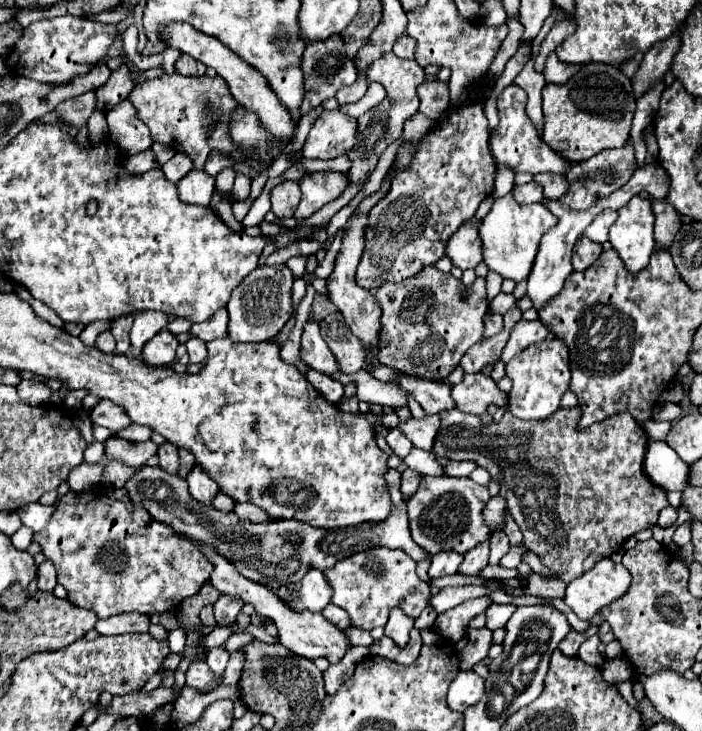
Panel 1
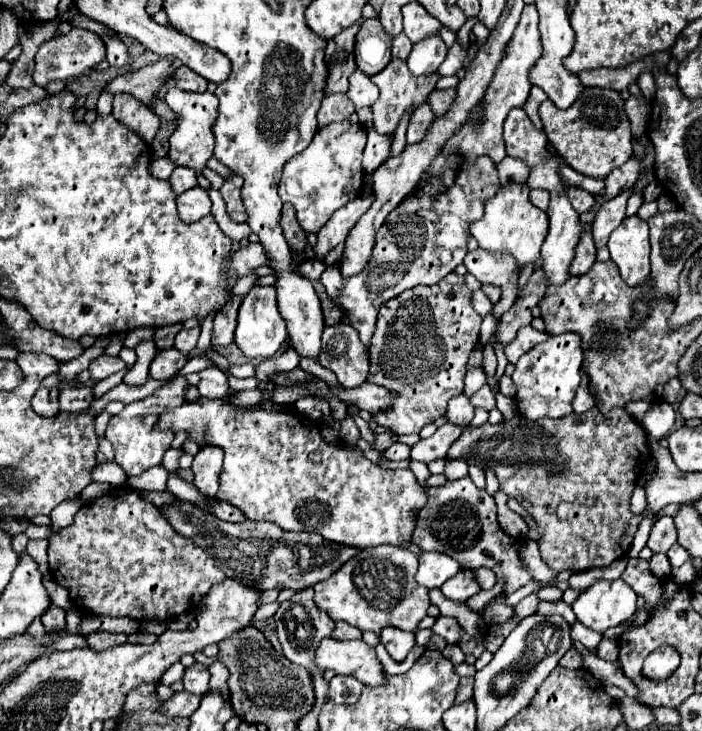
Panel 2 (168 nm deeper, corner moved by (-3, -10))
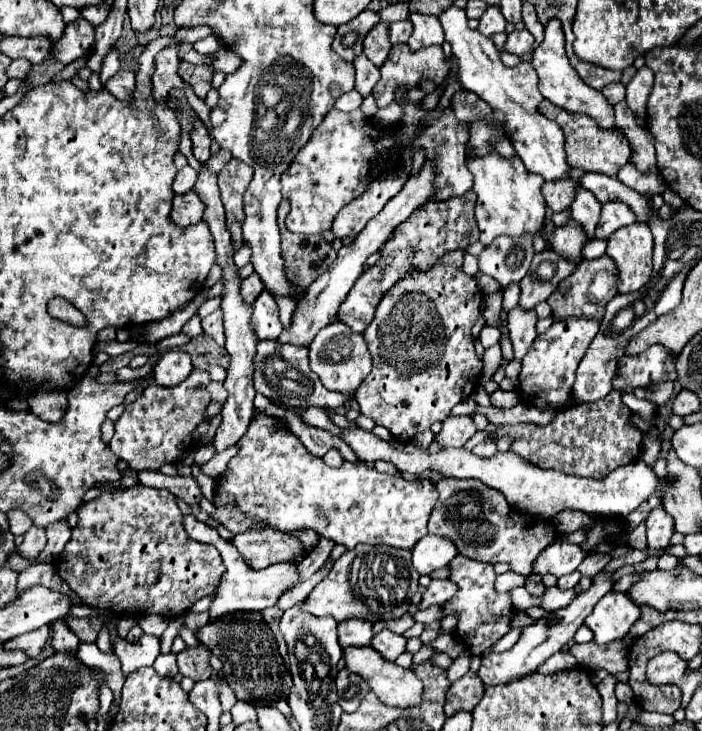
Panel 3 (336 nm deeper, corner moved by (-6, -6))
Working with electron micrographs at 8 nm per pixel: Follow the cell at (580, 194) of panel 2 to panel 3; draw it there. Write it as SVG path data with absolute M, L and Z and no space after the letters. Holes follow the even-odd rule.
M582 187L578 189L570 211L572 211L572 217L584 227L588 239L596 239L594 231L596 231L596 225L600 219L600 207L602 205L598 203L598 199L590 191L586 191Z

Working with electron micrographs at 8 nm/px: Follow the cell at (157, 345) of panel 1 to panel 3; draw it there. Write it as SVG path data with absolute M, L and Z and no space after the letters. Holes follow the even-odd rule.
M170 349L160 355L158 363L154 365L154 383L160 387L174 387L182 383L192 371L190 355L180 349Z

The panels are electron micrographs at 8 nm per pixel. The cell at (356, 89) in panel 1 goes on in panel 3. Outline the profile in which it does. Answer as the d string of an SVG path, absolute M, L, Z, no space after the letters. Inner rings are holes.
M360 55L358 59L354 59L354 67L356 67L356 91L366 97L374 85L378 83L380 79L380 71L374 63L368 61L366 55Z

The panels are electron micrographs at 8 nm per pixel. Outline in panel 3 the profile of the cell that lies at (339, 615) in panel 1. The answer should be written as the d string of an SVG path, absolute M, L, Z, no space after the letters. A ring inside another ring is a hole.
M346 619L338 623L338 641L346 647L364 647L372 639L372 623L366 619Z

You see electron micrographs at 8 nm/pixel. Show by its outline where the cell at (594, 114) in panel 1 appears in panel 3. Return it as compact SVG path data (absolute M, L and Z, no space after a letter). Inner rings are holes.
M544 99L538 107L538 111L542 111L542 115L546 115L548 119L554 119L562 131L564 131L564 147L566 147L566 157L570 167L582 169L582 171L594 171L594 173L604 173L608 177L616 177L618 169L622 169L628 161L630 161L630 145L628 139L622 137L616 131L602 131L594 125L594 119L582 113L570 113L562 107L556 107L554 103L550 103L548 99Z

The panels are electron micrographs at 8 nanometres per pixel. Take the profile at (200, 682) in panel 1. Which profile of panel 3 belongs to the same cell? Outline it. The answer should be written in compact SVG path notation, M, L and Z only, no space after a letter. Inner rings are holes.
M204 645L186 647L182 653L176 655L176 659L178 659L178 669L184 677L190 677L194 681L202 681L212 675L210 651Z

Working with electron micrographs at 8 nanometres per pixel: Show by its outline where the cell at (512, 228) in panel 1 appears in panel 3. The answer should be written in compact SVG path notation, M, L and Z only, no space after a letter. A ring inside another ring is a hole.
M496 151L490 155L468 159L468 169L474 173L474 193L478 195L476 201L476 221L480 227L480 243L490 245L494 237L506 233L510 237L518 237L522 233L540 233L544 227L544 211L546 201L542 197L544 179L526 171L520 157L502 157Z

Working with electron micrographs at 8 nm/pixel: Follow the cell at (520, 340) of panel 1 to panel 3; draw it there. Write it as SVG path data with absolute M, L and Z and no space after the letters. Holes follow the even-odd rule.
M518 305L508 313L508 331L514 345L514 357L520 361L536 339L536 311L522 311Z

